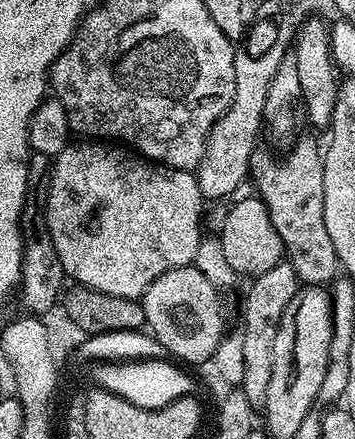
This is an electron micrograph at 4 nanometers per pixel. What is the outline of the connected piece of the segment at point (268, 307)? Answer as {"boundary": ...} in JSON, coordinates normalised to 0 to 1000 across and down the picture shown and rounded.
{"boundary":[[[794,592],[758,620],[710,631],[701,647],[707,654],[699,656],[696,674],[685,683],[685,740],[679,740],[690,788],[690,843],[679,886],[710,920],[738,920],[752,909],[758,893],[758,856],[769,856],[769,774],[780,774],[780,747],[792,738],[792,720],[803,711],[803,702],[814,702],[825,674],[842,667],[848,645],[837,620],[828,617],[817,599],[808,592]]]}

